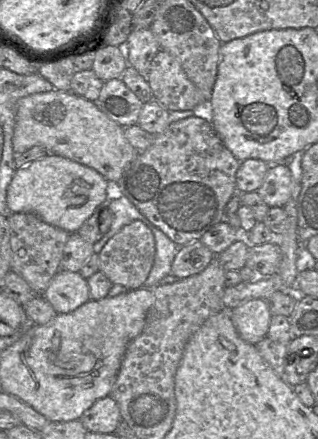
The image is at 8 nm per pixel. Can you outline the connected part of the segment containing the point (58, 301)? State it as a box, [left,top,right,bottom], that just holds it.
[37,270,90,314]

